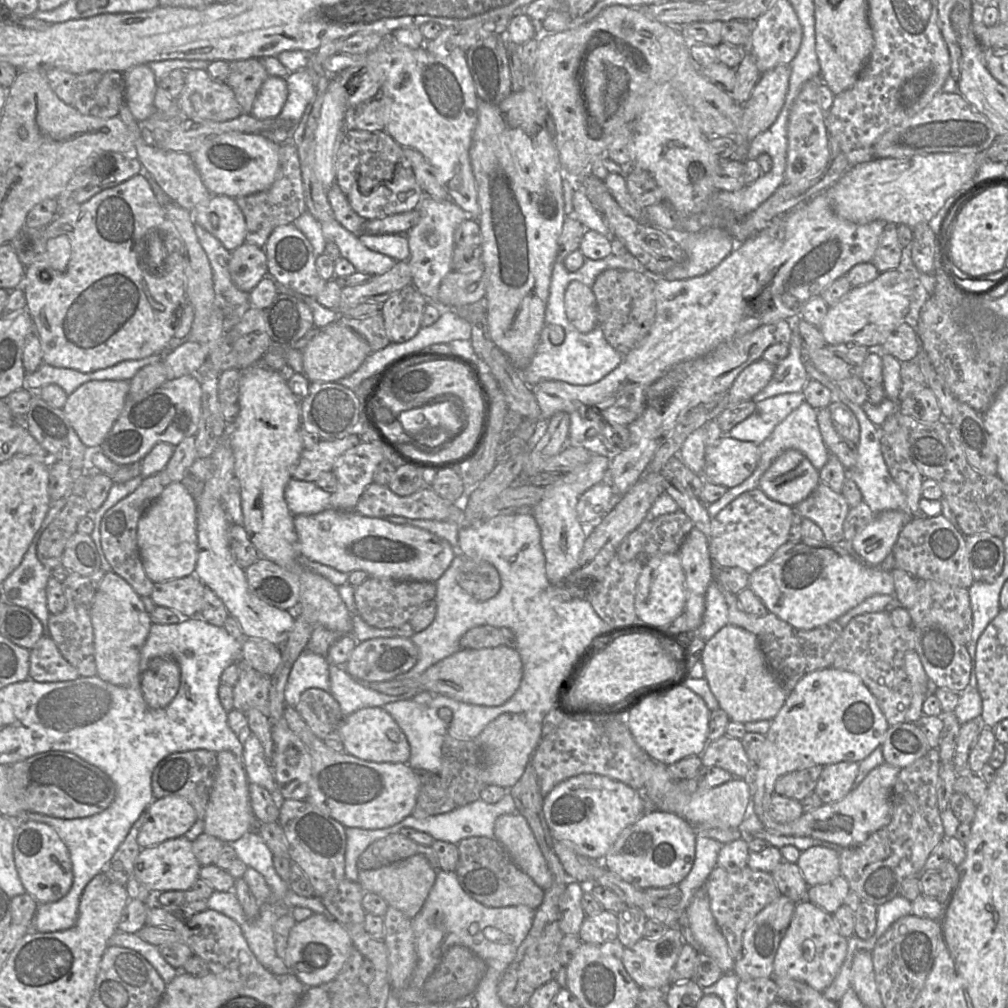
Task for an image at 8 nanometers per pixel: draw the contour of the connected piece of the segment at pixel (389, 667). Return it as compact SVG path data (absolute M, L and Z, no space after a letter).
M379 637L358 642L345 670L359 682L394 680L418 661L418 648L410 638Z

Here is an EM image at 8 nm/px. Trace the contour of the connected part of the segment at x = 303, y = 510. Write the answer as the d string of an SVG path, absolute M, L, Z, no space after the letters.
M291 478L286 485L284 496L294 516L317 514L330 507L331 494L315 482Z

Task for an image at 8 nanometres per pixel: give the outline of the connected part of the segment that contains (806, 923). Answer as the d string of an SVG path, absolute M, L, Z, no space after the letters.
M805 899L795 905L790 925L774 959L773 977L802 981L822 992L838 974L846 957L847 948L847 938L839 933L838 923L833 914Z

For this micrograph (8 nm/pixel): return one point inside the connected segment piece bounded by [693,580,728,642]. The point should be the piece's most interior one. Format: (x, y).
(715, 617)

